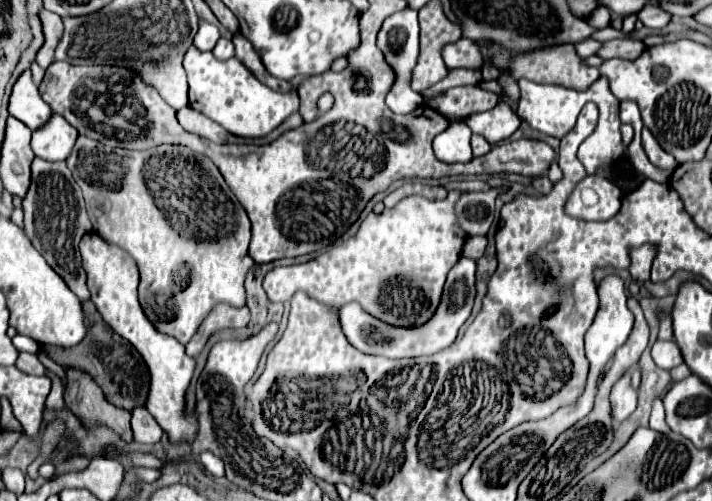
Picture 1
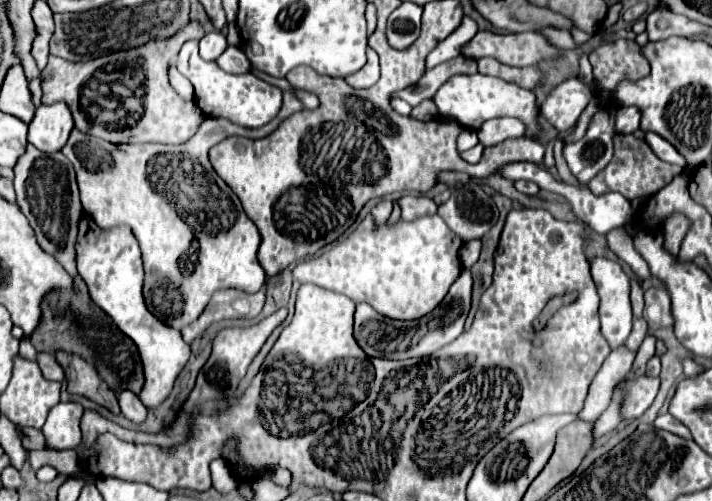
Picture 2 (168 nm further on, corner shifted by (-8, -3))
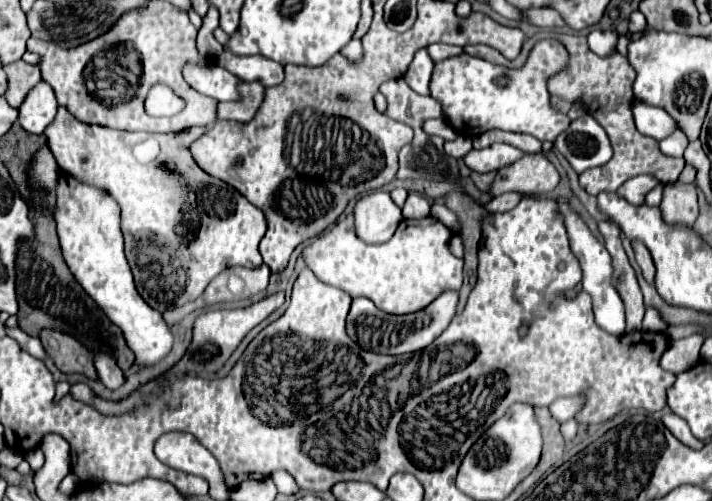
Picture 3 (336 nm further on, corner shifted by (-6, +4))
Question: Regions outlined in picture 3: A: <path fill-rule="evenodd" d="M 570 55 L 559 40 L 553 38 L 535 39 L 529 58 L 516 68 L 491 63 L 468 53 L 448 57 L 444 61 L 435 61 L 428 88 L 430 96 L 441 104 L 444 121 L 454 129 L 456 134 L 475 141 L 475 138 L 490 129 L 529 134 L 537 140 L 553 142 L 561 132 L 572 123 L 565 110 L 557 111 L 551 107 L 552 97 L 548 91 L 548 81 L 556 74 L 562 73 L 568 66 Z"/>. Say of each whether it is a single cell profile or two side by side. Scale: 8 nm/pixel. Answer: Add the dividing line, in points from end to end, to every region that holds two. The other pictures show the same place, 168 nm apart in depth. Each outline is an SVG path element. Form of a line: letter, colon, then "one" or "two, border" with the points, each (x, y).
A: one

